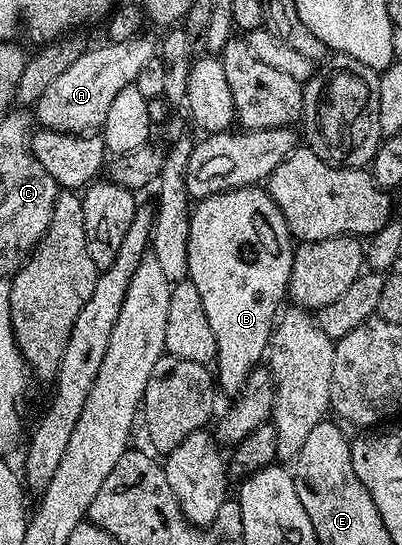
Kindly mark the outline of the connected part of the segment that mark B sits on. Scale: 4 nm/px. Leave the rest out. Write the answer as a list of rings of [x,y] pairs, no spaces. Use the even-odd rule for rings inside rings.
[[[263,186],[235,187],[232,191],[222,191],[195,204],[190,219],[187,278],[194,289],[198,289],[198,297],[202,297],[202,309],[206,309],[206,319],[214,329],[214,375],[221,392],[239,393],[249,373],[265,358],[270,347],[274,320],[278,315],[276,306],[288,295],[293,254],[294,240],[284,214]]]

